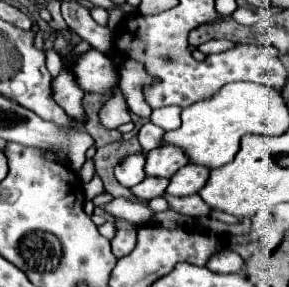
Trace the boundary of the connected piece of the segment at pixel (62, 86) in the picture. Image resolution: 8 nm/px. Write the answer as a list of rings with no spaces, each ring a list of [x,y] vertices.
[[[81,42],[69,56],[63,58],[63,68],[61,74],[55,78],[55,102],[67,112],[69,118],[77,120],[77,122],[87,122],[87,114],[83,110],[83,90],[79,90],[79,86],[75,86],[75,78],[71,78],[71,72],[67,70],[69,66],[69,58],[77,56],[81,52],[87,52],[87,48],[91,48],[87,42]]]

